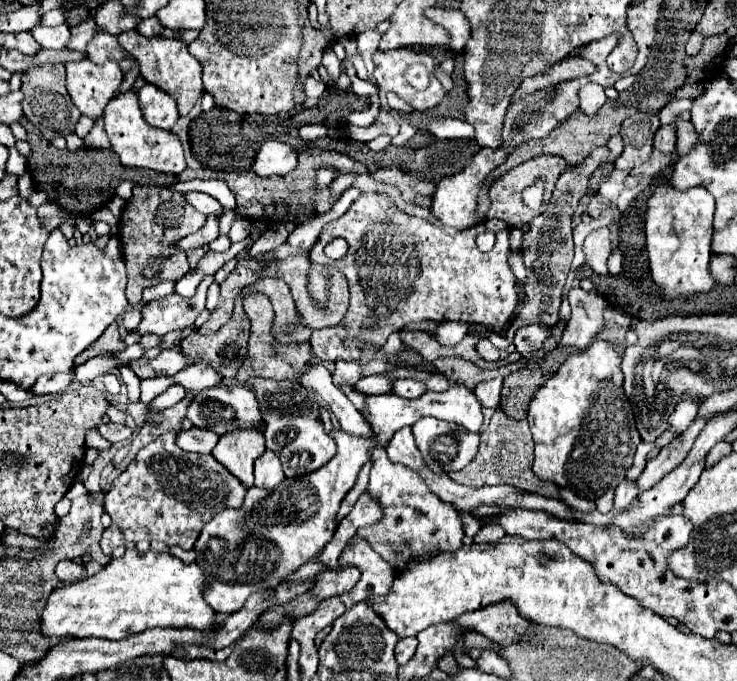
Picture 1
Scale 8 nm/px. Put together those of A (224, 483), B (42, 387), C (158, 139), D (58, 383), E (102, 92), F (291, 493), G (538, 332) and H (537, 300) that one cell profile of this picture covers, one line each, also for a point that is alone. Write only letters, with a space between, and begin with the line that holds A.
A
B D
C
E
F
G
H

